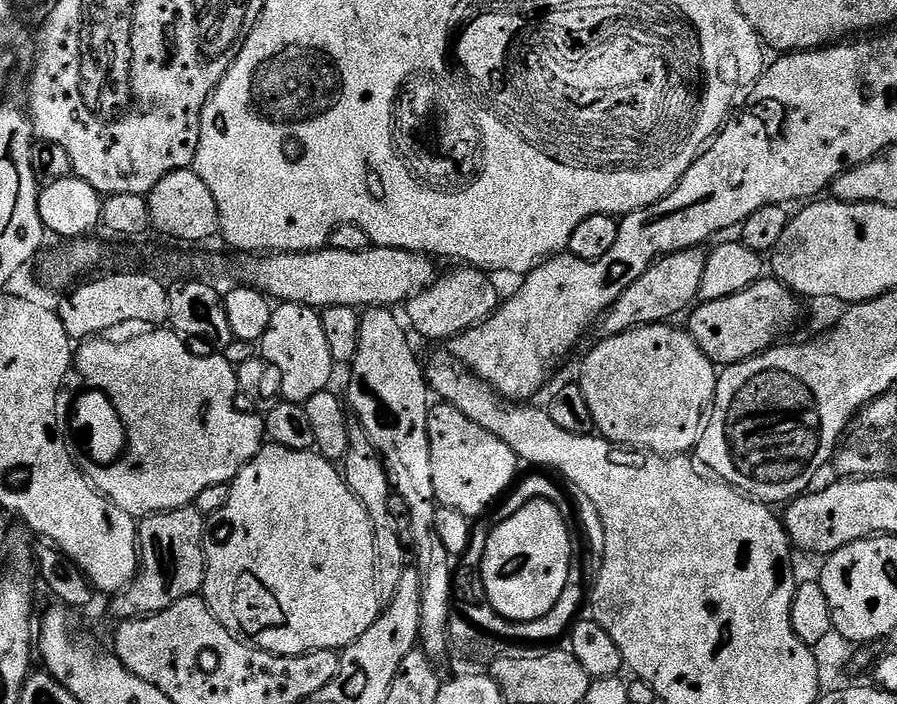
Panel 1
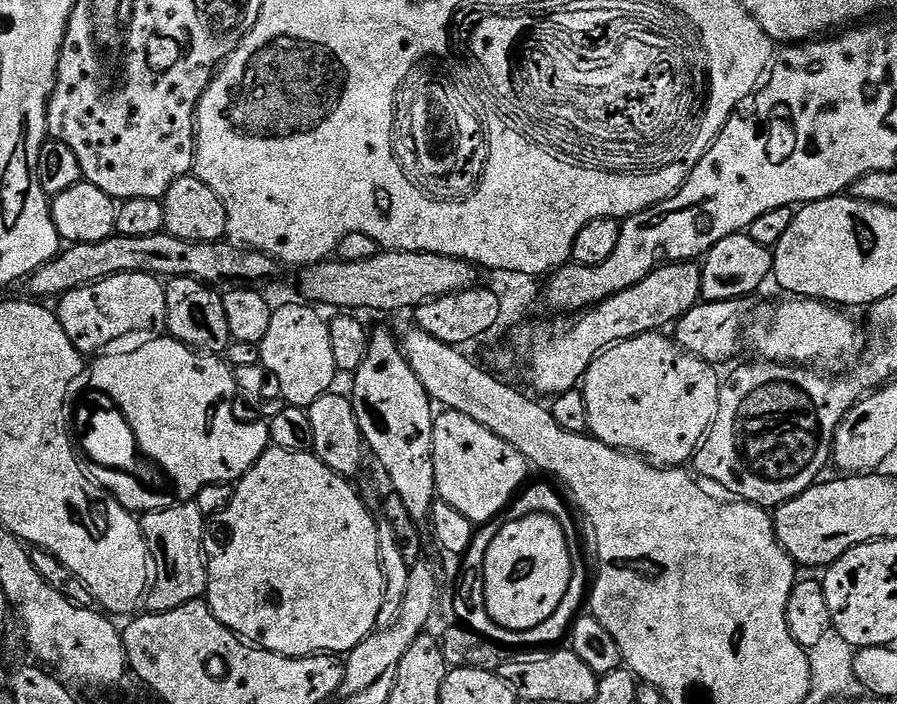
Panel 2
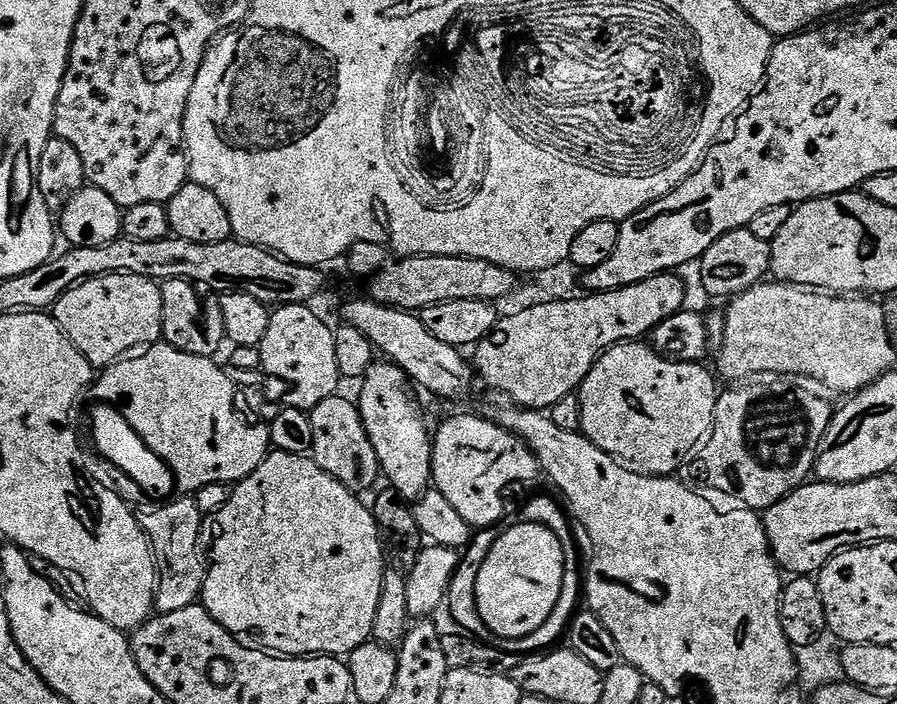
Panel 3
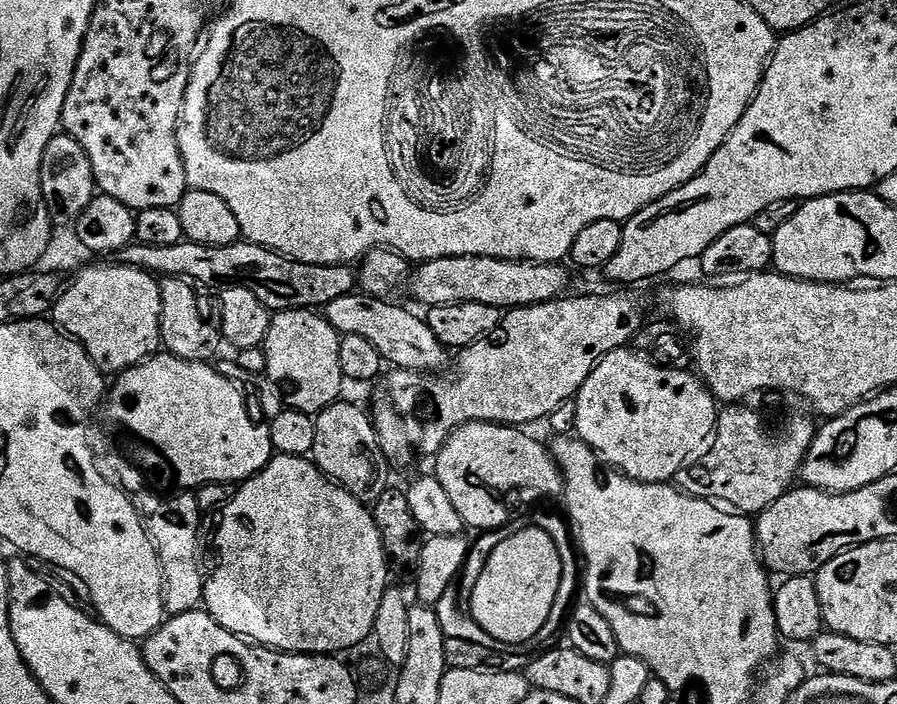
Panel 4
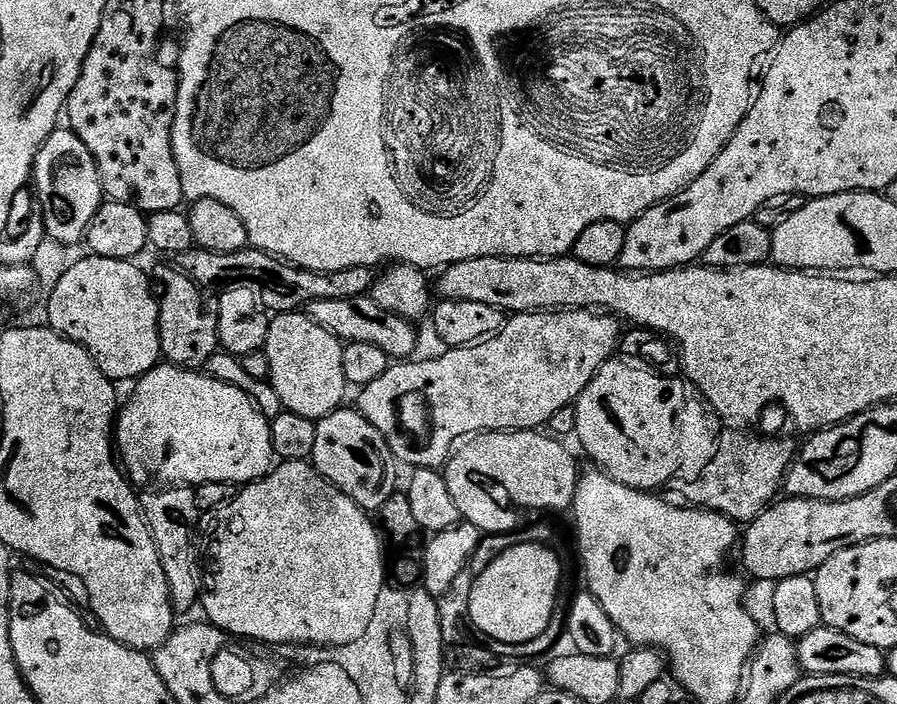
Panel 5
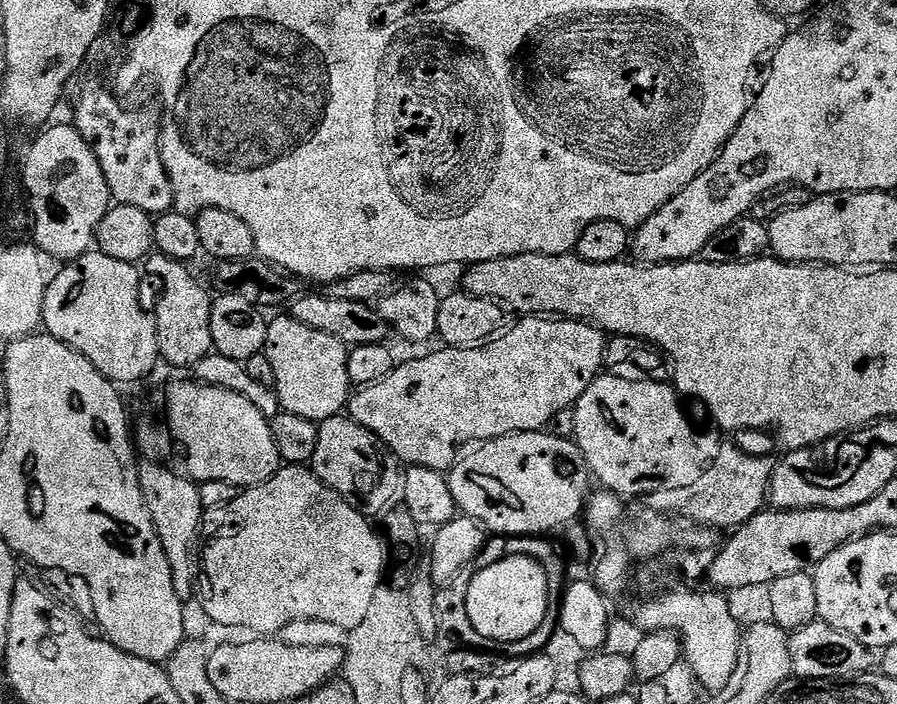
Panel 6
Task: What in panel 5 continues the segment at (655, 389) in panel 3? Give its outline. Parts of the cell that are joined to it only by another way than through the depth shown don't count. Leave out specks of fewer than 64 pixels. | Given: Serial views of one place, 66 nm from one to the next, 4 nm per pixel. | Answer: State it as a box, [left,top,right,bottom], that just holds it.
[574,358,717,492]

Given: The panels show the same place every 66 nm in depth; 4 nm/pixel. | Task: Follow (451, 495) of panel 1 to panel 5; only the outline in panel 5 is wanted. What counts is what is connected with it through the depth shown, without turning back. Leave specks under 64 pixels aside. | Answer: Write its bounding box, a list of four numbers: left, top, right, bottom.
[443,430,580,534]

